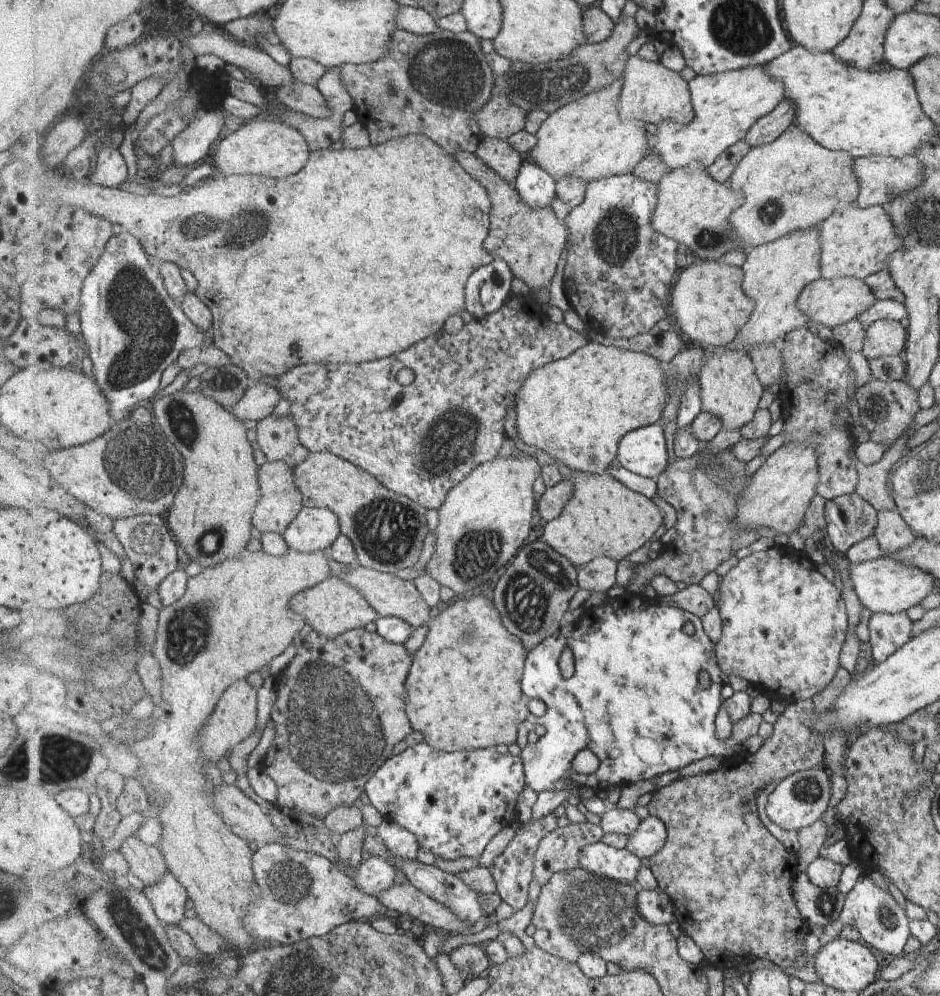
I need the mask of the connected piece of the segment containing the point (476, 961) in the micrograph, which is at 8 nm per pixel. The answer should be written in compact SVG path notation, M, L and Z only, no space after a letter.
M464 944L449 955L453 964L468 980L486 974L491 966L492 960L482 945Z

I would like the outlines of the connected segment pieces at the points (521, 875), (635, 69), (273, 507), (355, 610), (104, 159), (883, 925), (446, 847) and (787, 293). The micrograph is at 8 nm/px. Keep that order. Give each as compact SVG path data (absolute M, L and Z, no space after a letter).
M554 813L541 817L536 821L533 821L532 816L532 820L529 821L527 827L521 827L515 832L515 835L513 839L510 840L508 846L498 857L493 860L492 865L489 867L489 871L494 876L498 886L497 893L501 896L501 899L504 902L509 903L516 911L523 909L524 906L528 904L527 898L529 898L529 884L531 884L531 880L535 877L536 852L540 848L541 841L547 836L547 834L557 829L557 826L559 826L559 824L557 824L557 816L555 816Z
M629 55L622 79L623 88L617 106L621 120L628 122L636 119L661 126L664 122L688 125L695 118L689 83L681 78L681 74L667 68L661 61L652 62L643 60L638 55Z
M266 462L260 467L261 500L252 514L252 523L263 533L281 533L288 529L289 524L305 507L304 495L298 488L294 477L294 467L288 462Z
M329 577L326 581L304 590L291 601L290 607L302 614L313 630L337 637L353 629L364 629L369 622L375 622L380 614L375 610L364 594L341 577Z
M103 146L98 151L95 171L88 174L88 177L92 183L97 184L97 187L117 187L121 182L128 181L127 162L125 156L119 152L119 147Z
M862 874L854 884L854 887L848 892L846 905L840 918L823 928L820 940L821 946L812 956L812 960L809 960L809 956L805 952L804 955L801 955L798 959L796 958L795 962L793 962L793 968L801 970L807 968L809 962L816 964L817 954L821 952L821 948L841 937L843 927L847 925L856 926L859 929L863 942L878 950L879 954L902 954L901 949L905 946L905 940L909 938L910 934L908 931L908 921L909 919L905 915L904 910L891 897L889 891L876 886L869 877L869 874Z
M423 740L393 755L373 774L366 785L370 802L389 820L398 822L417 835L423 850L446 860L463 856L481 858L487 844L513 820L519 820L517 801L527 786L524 762L521 756L503 754L496 747L445 752L433 748Z
M820 226L796 230L767 244L751 247L741 266L745 273L745 292L757 301L757 308L749 322L741 329L729 348L747 351L755 347L780 344L794 330L809 328L821 338L829 337L827 326L810 320L798 305L798 298L807 285L822 278L822 236Z

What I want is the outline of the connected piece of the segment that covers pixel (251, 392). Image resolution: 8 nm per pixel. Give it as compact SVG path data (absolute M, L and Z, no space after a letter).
M255 382L251 385L245 396L235 405L233 412L241 420L255 420L256 422L265 420L273 415L277 404L283 398L278 386L273 387L263 382Z

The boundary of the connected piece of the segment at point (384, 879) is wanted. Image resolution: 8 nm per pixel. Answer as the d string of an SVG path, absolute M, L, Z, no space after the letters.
M373 856L359 866L355 882L362 891L378 898L379 893L395 884L395 878L395 865L386 858Z

